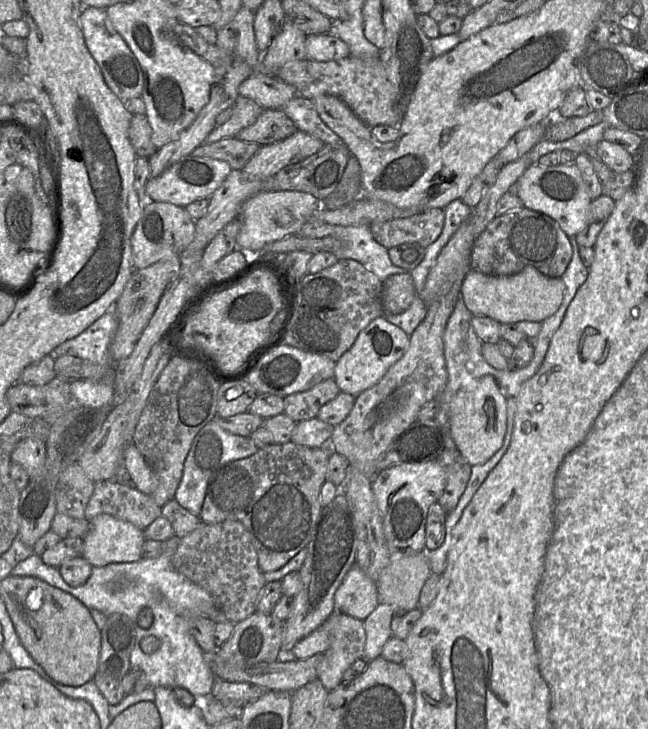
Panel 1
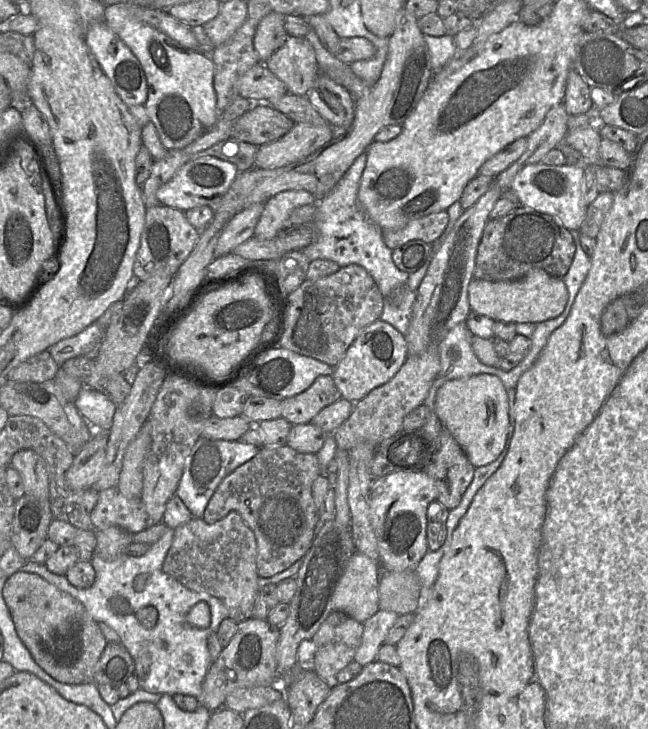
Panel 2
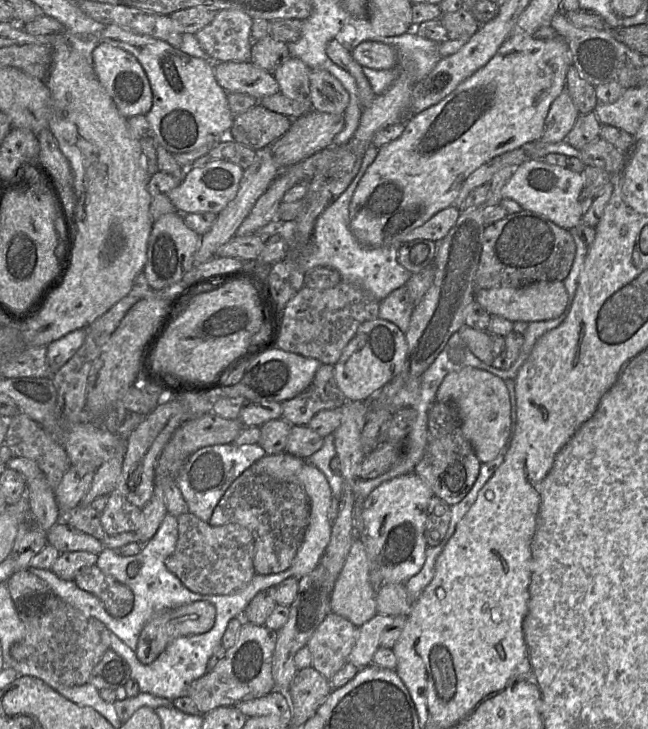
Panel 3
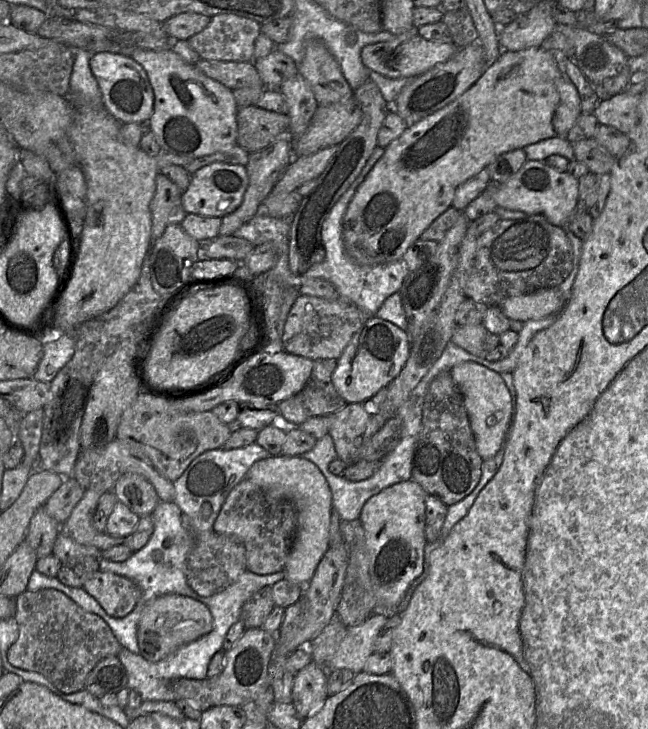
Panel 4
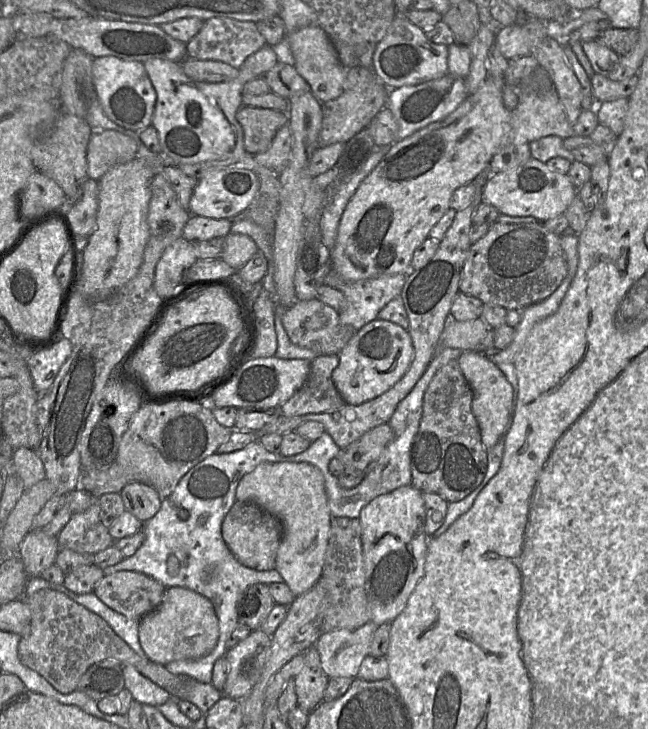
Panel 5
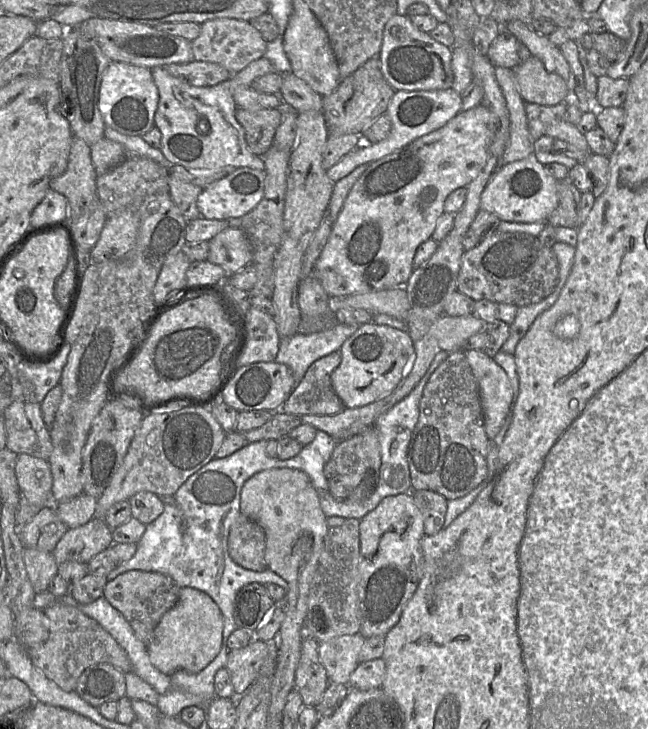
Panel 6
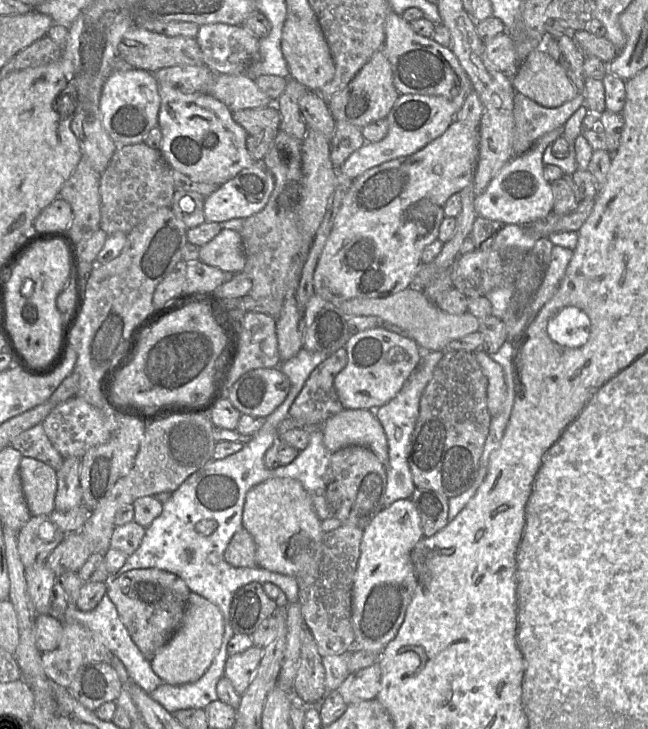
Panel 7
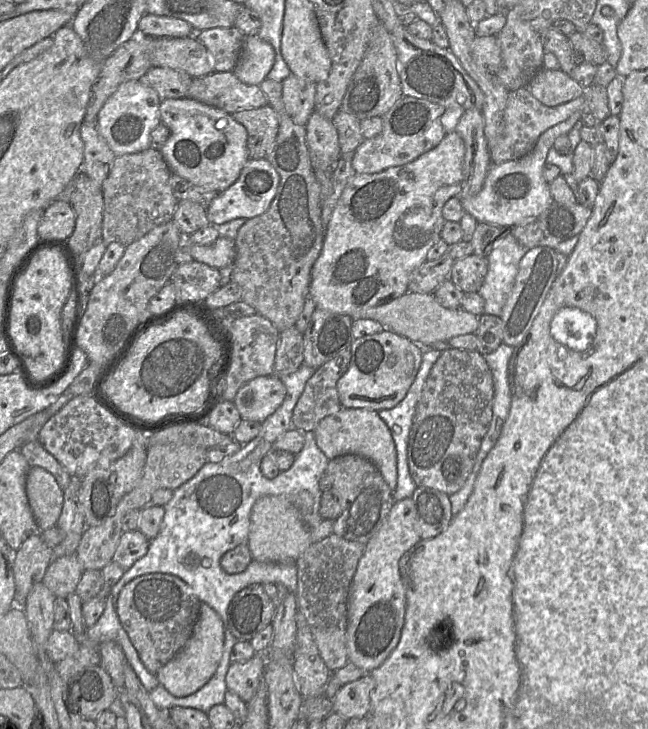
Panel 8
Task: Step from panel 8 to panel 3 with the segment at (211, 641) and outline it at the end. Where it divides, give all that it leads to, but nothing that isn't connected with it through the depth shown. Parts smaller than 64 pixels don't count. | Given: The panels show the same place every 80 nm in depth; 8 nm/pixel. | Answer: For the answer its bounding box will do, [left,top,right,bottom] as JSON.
[136,601,215,665]

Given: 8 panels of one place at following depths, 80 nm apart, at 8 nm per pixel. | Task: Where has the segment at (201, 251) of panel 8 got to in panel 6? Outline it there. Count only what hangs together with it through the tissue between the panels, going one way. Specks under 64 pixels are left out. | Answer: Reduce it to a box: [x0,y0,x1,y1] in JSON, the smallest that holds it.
[207,227,253,275]

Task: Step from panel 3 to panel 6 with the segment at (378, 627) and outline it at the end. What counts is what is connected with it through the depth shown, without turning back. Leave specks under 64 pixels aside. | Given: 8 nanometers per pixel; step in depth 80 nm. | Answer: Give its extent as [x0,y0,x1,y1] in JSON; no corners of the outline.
[319,633,365,683]

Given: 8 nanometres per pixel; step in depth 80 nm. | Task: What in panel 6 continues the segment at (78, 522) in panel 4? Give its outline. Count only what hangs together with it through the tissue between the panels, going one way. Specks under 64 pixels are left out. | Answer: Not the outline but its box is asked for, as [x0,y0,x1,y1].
[52,517,114,563]

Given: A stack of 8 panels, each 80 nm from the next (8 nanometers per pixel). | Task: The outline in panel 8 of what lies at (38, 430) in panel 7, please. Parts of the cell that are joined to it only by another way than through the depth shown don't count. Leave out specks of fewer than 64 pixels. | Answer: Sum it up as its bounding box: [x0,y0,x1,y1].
[18,440,71,490]

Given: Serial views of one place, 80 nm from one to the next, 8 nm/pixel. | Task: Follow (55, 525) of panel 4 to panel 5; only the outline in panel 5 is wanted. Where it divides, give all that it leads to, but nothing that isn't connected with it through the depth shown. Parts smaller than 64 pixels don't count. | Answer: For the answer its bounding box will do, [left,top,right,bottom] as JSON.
[18,529,59,577]

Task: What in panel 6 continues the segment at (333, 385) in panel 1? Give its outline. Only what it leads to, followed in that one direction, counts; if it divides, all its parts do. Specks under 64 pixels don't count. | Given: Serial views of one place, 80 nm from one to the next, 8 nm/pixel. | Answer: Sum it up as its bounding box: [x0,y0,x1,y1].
[281,351,346,415]

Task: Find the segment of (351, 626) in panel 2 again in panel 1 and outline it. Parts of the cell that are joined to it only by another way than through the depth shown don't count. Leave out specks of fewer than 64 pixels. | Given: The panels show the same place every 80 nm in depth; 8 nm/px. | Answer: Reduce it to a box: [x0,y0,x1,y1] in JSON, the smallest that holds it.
[317,610,366,692]

